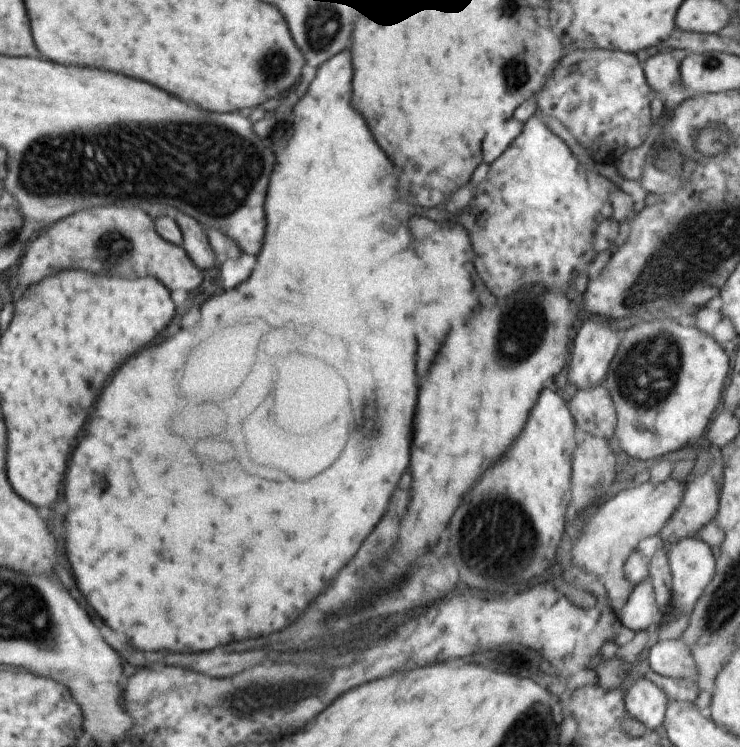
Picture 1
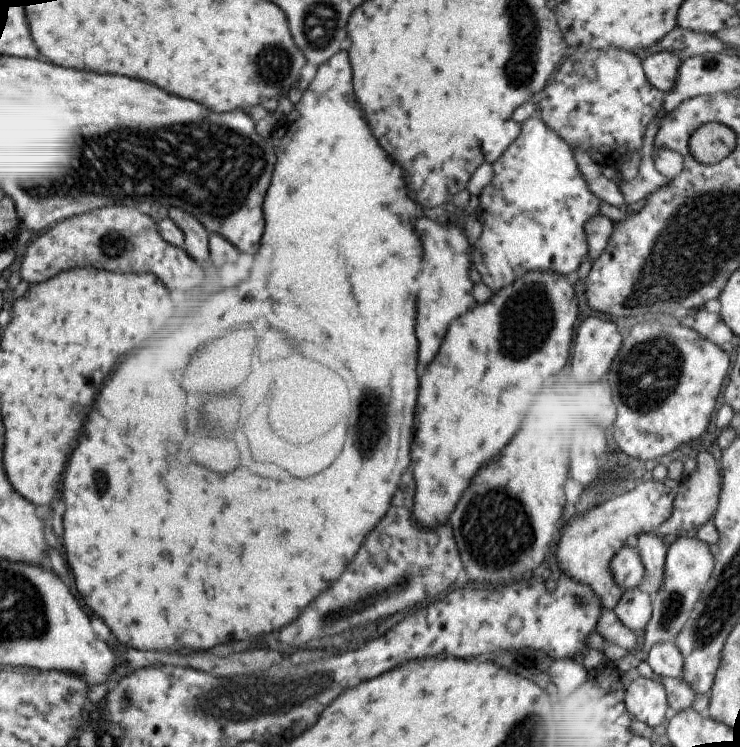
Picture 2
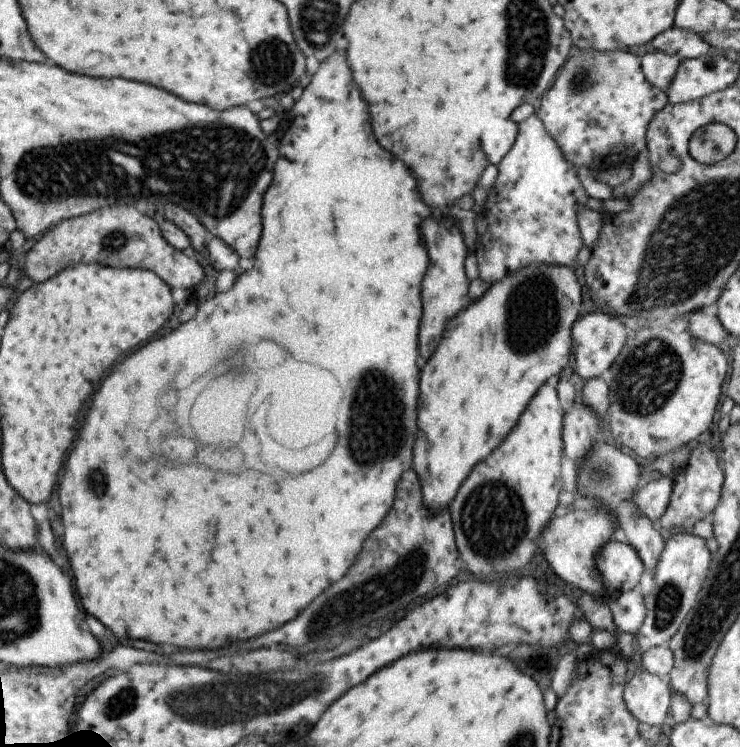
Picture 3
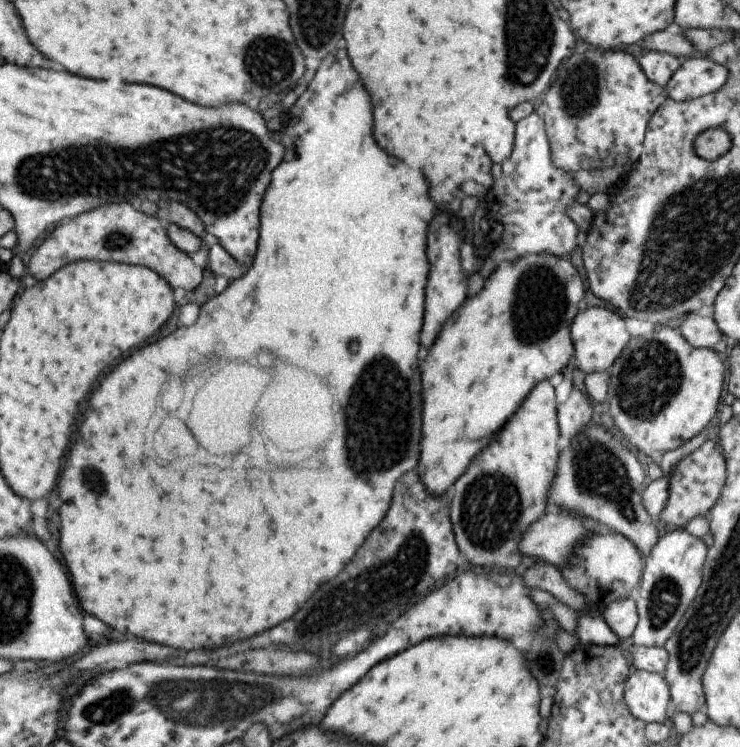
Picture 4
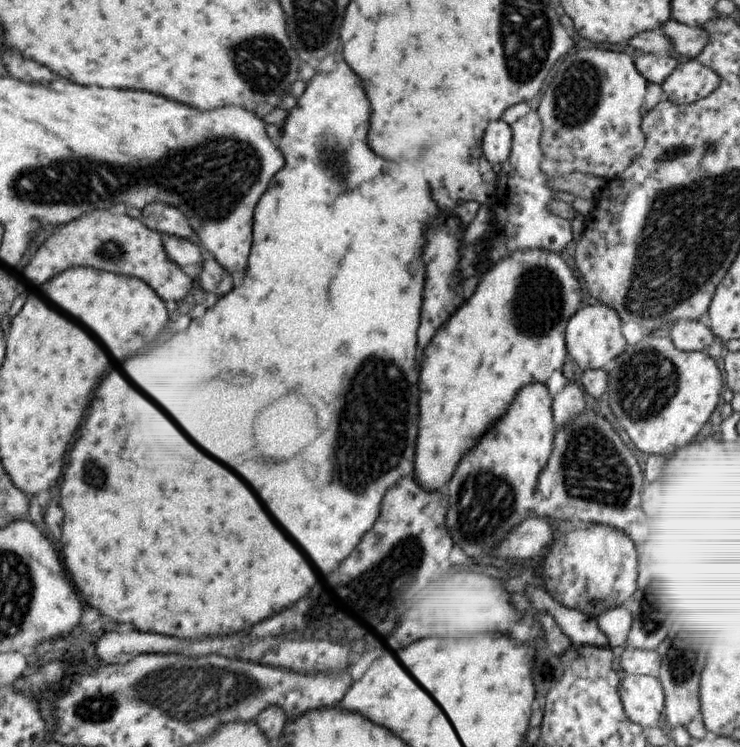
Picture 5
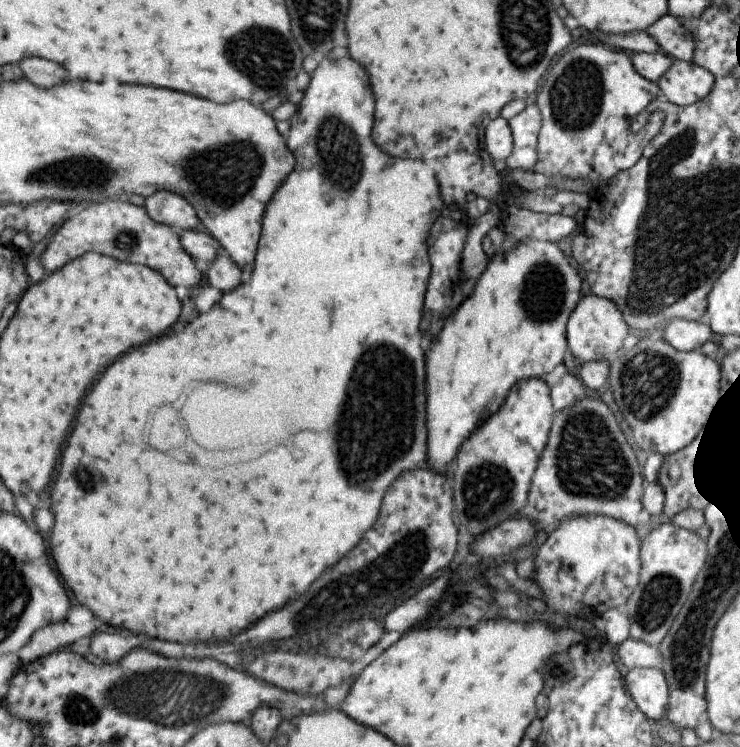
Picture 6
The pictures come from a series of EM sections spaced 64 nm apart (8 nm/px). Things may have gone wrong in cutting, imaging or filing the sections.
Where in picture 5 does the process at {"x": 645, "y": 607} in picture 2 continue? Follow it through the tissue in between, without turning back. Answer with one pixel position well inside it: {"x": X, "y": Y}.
{"x": 615, "y": 623}

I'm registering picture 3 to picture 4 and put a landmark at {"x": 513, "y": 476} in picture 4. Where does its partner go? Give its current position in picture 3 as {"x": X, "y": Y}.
{"x": 513, "y": 476}

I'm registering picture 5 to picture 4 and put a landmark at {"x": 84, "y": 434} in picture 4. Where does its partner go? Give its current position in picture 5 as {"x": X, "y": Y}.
{"x": 91, "y": 427}

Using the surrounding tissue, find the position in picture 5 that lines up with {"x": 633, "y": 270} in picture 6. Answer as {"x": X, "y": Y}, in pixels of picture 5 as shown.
{"x": 630, "y": 273}

